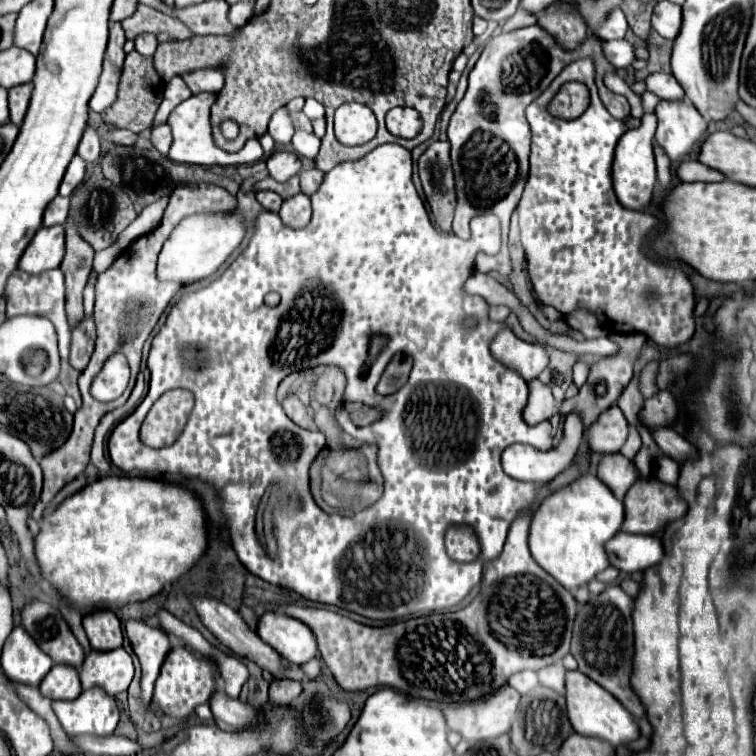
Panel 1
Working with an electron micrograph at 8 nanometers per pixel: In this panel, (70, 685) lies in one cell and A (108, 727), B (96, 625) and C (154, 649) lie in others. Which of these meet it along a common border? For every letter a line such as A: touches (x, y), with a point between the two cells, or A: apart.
A: touches (68, 699)
B: apart
C: apart

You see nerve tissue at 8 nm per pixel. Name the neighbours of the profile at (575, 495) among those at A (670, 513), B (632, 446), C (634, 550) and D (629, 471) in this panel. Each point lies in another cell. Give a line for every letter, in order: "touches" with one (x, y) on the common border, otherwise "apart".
A: touches (624, 514)
B: apart
C: touches (605, 549)
D: touches (608, 488)

